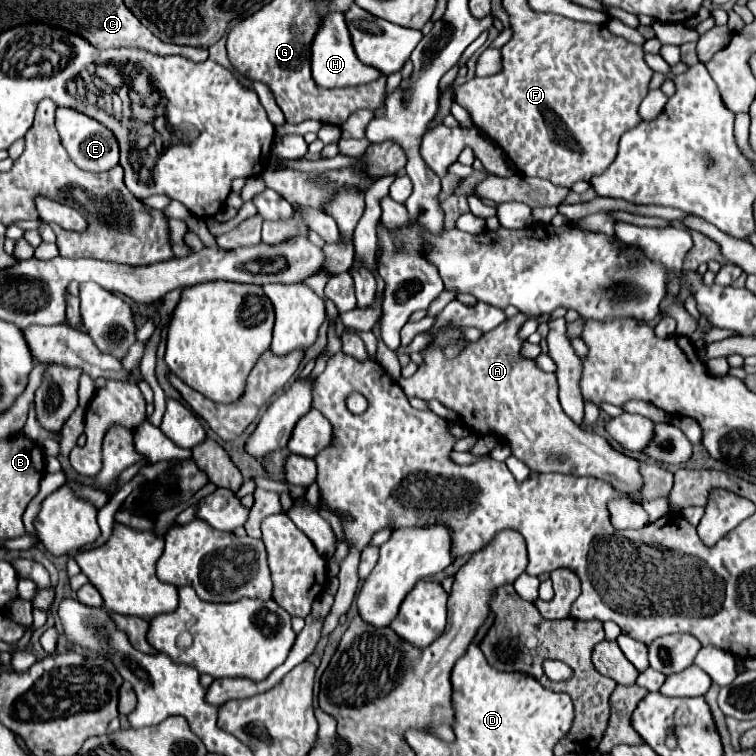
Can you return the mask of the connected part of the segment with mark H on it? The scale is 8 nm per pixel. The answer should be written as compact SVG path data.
M330 14L326 22L322 22L322 30L318 30L318 38L314 38L312 46L312 76L318 86L324 88L346 88L346 86L360 86L374 82L382 76L382 72L374 66L366 66L358 60L352 38L342 14Z

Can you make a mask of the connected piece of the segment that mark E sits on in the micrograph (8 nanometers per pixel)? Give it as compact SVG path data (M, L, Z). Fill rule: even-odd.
M58 108L56 110L56 130L60 134L62 146L66 148L70 160L86 172L106 172L114 166L118 166L118 142L106 130L102 124L94 122L92 118L86 118L84 114L78 114L70 108Z

